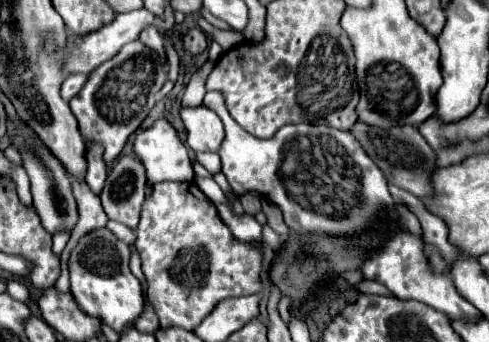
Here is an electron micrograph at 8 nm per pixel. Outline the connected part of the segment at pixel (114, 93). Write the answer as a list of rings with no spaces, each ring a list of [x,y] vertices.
[[[138,39],[128,43],[112,61],[106,61],[96,71],[92,71],[82,91],[70,101],[70,109],[80,123],[80,131],[86,145],[100,143],[104,147],[106,163],[114,161],[124,149],[126,139],[140,127],[140,123],[154,107],[154,97],[166,81],[168,77],[160,53],[148,49]]]

